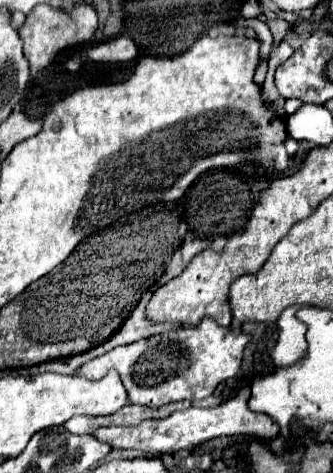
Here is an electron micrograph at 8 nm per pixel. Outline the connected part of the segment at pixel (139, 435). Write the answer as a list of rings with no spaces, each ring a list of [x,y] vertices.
[[[246,385],[236,397],[228,399],[218,407],[190,407],[186,411],[176,411],[160,421],[142,421],[136,427],[102,427],[94,435],[100,437],[100,441],[108,441],[114,449],[140,449],[152,455],[170,455],[224,435],[256,435],[262,439],[274,439],[280,431],[280,425],[272,417],[252,411],[248,407],[248,399],[250,387]]]

